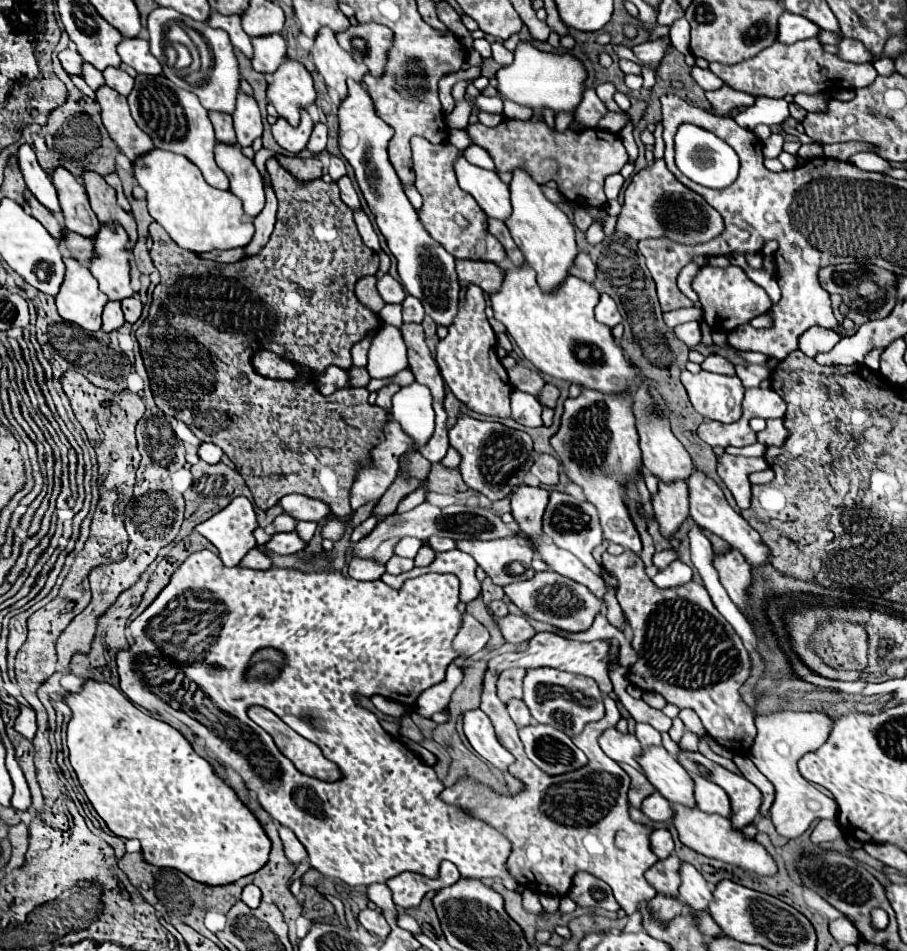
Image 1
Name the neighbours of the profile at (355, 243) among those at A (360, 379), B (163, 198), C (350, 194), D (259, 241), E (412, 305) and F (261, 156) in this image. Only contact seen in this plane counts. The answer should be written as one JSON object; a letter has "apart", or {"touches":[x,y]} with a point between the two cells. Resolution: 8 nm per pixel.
{"A":{"touches":[357,387]},"B":{"touches":[175,241]},"C":{"touches":[341,197]},"D":{"touches":[274,224]},"E":"apart","F":{"touches":[267,169]}}

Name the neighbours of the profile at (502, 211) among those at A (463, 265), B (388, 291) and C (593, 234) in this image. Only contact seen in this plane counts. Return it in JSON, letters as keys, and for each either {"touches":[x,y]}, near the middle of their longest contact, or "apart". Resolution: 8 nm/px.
{"A":"apart","B":"apart","C":"apart"}

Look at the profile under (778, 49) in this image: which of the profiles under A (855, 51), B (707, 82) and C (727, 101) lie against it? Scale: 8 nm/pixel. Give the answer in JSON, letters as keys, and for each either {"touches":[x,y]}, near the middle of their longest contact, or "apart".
{"A":{"touches":[851,61]},"B":{"touches":[715,74]},"C":{"touches":[739,89]}}

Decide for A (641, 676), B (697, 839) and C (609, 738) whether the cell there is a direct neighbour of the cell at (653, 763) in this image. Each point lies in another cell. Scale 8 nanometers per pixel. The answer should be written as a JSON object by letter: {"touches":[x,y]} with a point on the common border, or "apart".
{"A":"apart","B":{"touches":[684,806]},"C":{"touches":[639,762]}}

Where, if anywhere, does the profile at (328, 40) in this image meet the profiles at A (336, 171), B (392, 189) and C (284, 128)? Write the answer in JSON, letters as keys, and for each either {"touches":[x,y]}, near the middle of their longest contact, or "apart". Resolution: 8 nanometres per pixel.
{"A":"apart","B":{"touches":[348,87]},"C":"apart"}

